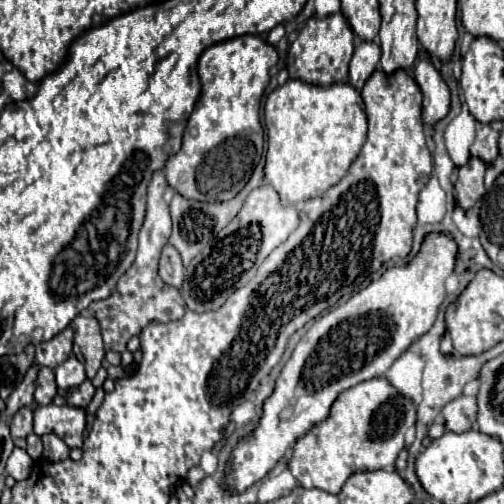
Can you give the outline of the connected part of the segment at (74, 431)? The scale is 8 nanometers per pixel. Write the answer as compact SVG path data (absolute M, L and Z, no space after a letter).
M37 406L33 410L33 426L35 434L55 434L63 436L69 448L83 446L83 428L85 428L85 410L69 408L69 406Z

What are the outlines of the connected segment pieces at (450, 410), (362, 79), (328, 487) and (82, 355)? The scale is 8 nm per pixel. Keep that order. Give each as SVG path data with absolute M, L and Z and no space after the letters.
M459 396L451 400L443 408L443 420L445 420L445 430L449 432L467 432L473 428L475 414L477 414L477 400L475 396Z
M359 40L349 64L349 84L361 90L369 80L369 76L377 70L379 58L381 58L381 48L375 42Z
M373 378L361 382L345 392L339 394L335 400L331 414L325 422L313 426L309 434L299 438L293 446L293 454L287 462L289 470L297 478L299 486L303 488L319 488L329 494L341 492L343 484L355 472L373 472L373 470L389 470L395 464L397 454L405 448L405 432L415 424L415 406L403 398L385 378Z
M81 314L81 316L77 316L73 320L71 328L75 332L73 354L85 364L87 378L93 380L97 370L101 368L101 362L103 362L103 356L105 356L99 324L97 324L97 320L93 316Z

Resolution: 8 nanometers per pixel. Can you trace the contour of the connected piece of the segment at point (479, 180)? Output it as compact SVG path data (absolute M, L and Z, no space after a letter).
M471 158L465 166L459 168L459 178L455 182L455 198L457 206L469 212L477 200L485 194L485 162L479 158Z

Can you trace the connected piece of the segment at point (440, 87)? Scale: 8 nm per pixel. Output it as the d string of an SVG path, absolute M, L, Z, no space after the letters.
M419 50L419 62L413 68L413 78L423 92L423 120L433 126L449 112L449 88L425 50Z

